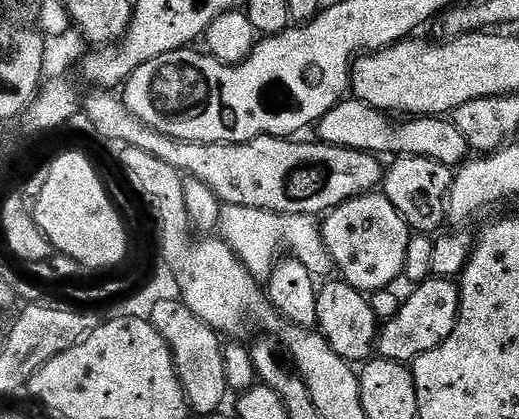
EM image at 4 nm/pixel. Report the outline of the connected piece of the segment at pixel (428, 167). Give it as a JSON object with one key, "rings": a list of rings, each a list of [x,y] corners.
{"rings":[[[399,155],[395,159],[394,165],[387,167],[384,172],[384,179],[380,185],[381,191],[388,198],[388,202],[392,202],[392,206],[396,206],[396,210],[400,214],[400,218],[404,218],[404,222],[410,229],[418,234],[434,234],[439,231],[438,227],[443,223],[447,223],[446,203],[450,197],[452,190],[452,182],[454,181],[455,169],[448,165],[434,161],[430,157],[418,157]]]}

